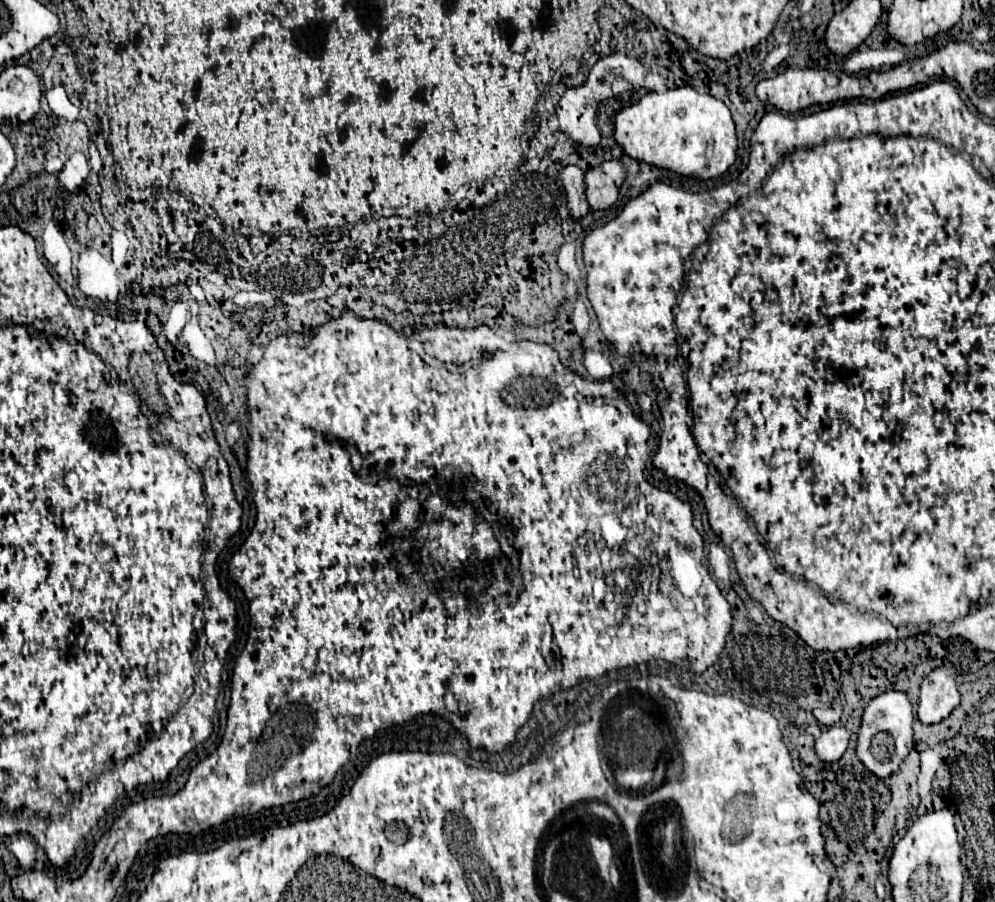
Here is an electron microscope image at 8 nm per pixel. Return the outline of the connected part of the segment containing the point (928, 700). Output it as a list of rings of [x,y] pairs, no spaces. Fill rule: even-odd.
[[[941,668],[931,670],[919,690],[917,718],[921,724],[937,724],[959,706],[959,690],[955,680]]]

